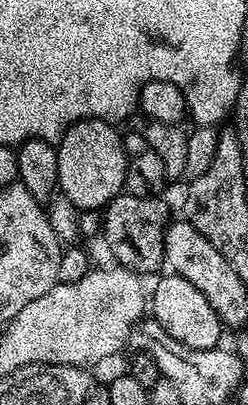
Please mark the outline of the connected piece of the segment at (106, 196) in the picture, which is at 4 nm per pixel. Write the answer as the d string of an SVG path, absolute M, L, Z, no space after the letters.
M89 119L74 123L65 131L56 145L58 155L58 189L77 210L101 209L109 205L114 198L124 192L124 180L126 179L126 167L128 166L128 152L124 149L124 139L119 129L113 122Z

